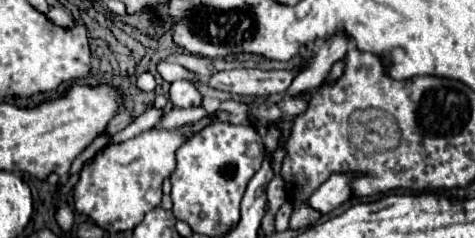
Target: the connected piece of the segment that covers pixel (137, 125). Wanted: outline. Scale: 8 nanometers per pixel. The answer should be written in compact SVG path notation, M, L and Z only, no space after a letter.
M152 107L151 109L147 110L144 114L135 118L133 122L128 125L125 129L114 134L111 137L111 140L108 145L121 143L123 141L135 137L136 135L144 131L153 128L154 126L157 126L160 122L160 119L162 119L162 115L164 115L163 110Z

